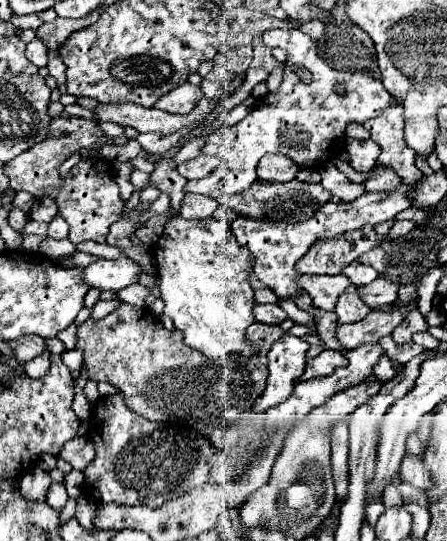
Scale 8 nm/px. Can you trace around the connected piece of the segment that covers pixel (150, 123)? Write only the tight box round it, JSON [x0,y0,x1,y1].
[94,97,212,135]

